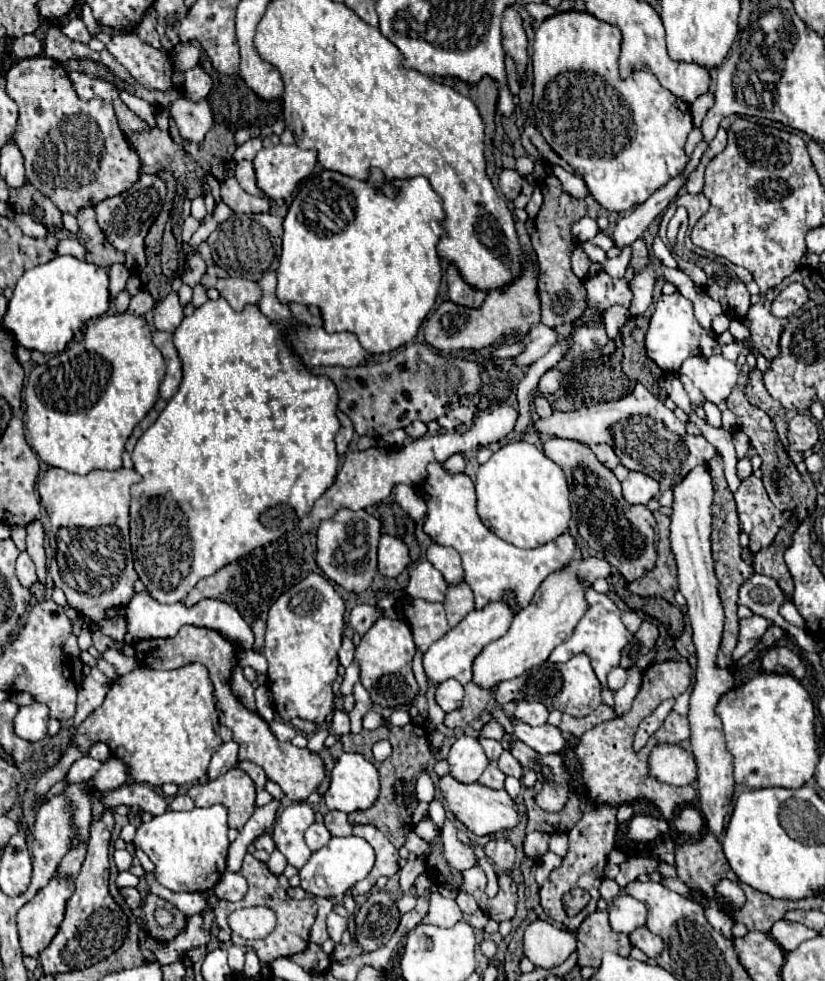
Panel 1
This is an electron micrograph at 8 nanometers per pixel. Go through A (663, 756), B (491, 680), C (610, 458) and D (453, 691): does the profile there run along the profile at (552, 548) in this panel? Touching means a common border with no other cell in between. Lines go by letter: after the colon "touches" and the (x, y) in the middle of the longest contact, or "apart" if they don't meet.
A: apart
B: touches (547, 577)
C: apart
D: apart

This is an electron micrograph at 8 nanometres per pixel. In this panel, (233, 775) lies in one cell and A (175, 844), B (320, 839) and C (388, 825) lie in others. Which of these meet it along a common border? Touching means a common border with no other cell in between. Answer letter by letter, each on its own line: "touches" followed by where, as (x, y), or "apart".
A: touches (222, 805)
B: apart
C: apart

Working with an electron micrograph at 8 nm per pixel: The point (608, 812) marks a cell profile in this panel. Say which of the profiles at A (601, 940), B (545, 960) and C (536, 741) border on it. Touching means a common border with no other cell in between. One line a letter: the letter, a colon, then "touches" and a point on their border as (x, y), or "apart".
A: touches (583, 919)
B: touches (569, 931)
C: apart

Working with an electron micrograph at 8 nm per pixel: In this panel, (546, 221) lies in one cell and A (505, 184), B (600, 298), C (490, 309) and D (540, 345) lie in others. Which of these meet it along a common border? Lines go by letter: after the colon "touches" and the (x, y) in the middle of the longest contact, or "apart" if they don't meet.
A: apart
B: touches (585, 292)
C: touches (539, 300)
D: touches (547, 325)

